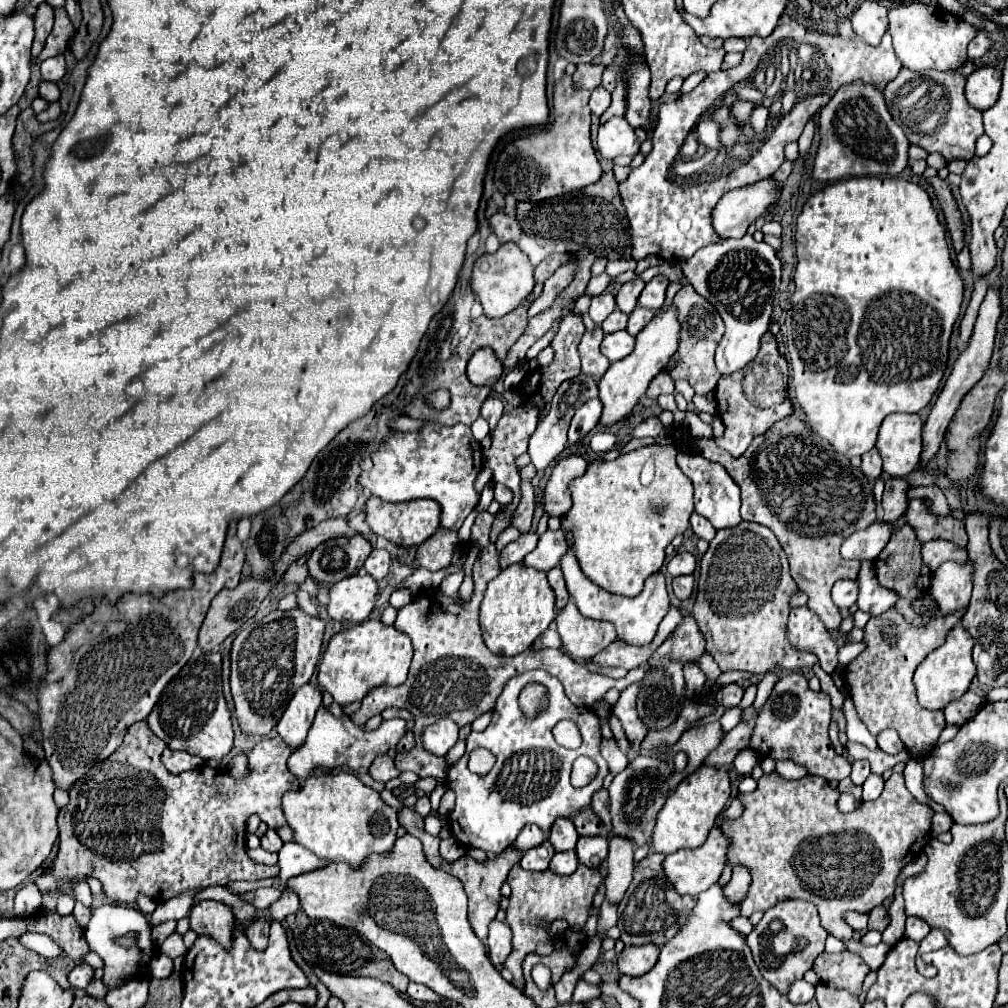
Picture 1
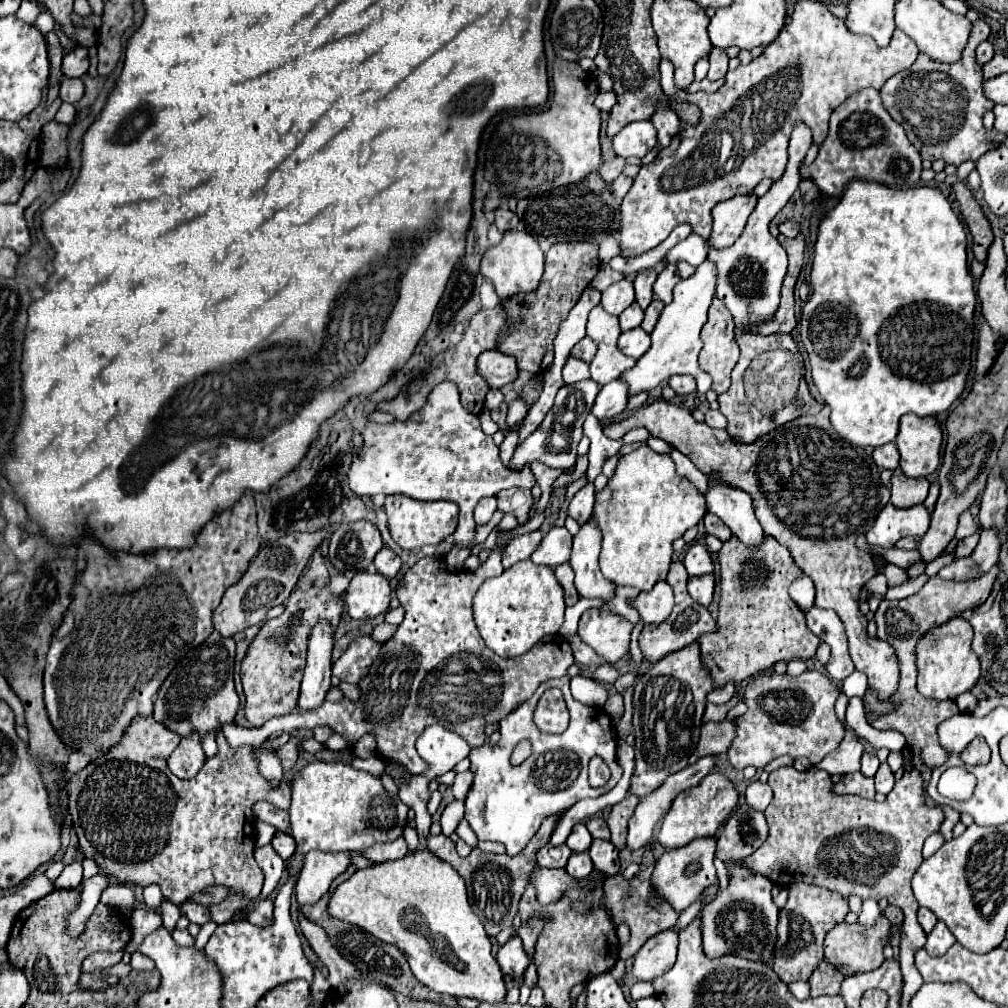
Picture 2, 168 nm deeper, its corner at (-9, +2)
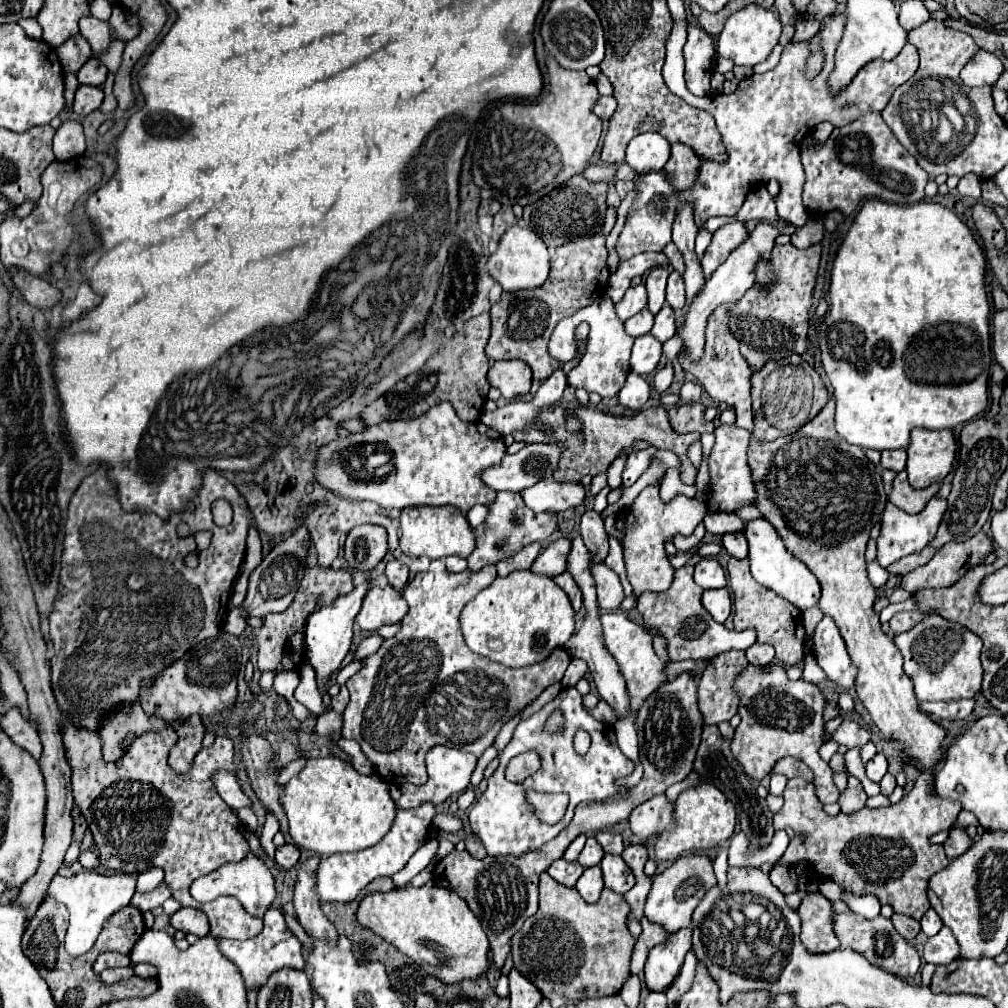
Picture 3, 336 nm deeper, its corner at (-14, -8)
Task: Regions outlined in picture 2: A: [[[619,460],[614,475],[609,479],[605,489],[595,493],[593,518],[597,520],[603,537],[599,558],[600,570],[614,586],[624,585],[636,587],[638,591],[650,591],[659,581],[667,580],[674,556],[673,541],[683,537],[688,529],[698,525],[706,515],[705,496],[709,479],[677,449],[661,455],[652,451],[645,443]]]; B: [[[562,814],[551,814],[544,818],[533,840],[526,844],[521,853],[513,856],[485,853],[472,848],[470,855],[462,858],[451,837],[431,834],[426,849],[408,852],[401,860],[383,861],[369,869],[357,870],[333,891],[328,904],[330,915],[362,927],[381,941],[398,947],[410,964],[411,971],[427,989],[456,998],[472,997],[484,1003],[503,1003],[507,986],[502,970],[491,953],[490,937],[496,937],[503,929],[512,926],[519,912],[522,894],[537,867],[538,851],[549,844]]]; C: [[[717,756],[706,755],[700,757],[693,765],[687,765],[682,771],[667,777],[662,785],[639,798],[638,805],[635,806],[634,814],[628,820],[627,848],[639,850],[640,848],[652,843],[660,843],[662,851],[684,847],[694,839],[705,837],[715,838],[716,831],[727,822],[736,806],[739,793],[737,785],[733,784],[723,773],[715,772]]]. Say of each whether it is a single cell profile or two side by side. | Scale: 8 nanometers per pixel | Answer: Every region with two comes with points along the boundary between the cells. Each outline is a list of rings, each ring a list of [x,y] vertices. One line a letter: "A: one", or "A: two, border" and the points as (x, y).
A: two, border (669, 453), (675, 471), (704, 496)
B: two, border (428, 847), (462, 878), (469, 907), (490, 936)
C: two, border (713, 771), (698, 784), (682, 790), (673, 799), (654, 834), (654, 840)

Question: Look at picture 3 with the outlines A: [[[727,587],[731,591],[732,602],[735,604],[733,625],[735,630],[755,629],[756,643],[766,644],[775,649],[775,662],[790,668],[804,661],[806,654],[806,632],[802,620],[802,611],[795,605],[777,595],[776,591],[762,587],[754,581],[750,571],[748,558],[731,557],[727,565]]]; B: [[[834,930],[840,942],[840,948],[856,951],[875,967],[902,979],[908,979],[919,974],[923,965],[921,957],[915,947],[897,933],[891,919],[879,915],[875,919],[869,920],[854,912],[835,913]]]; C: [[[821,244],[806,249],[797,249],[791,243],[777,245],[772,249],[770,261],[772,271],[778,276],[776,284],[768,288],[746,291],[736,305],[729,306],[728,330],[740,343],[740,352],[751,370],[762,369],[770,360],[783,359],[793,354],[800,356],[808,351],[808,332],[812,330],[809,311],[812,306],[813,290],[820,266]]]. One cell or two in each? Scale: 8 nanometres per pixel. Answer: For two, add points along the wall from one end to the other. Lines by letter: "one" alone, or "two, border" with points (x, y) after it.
A: one
B: one
C: one

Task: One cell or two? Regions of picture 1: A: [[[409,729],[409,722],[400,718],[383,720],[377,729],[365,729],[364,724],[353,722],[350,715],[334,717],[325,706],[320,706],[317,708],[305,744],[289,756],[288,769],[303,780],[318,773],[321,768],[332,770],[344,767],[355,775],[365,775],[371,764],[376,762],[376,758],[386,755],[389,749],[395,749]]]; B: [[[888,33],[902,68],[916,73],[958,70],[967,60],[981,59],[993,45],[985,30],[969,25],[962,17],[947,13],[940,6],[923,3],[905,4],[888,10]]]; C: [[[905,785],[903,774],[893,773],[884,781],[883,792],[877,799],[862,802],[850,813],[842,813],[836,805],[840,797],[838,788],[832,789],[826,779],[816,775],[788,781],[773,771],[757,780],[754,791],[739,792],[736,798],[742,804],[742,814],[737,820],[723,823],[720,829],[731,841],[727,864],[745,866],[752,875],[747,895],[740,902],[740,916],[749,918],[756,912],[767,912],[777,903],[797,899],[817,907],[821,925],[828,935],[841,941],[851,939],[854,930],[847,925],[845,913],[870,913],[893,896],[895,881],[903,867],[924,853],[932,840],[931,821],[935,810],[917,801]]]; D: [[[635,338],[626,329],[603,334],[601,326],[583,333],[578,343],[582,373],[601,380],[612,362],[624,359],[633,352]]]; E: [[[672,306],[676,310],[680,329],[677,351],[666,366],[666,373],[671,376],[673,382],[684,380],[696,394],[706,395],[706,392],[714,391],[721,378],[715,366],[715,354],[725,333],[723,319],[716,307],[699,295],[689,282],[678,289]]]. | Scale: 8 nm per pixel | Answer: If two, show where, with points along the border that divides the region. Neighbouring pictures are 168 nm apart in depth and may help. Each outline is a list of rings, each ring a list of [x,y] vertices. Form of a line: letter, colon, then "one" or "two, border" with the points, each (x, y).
A: one
B: two, border (976, 28), (975, 35), (968, 42), (966, 49), (968, 59)
C: one
D: two, border (604, 334), (599, 349), (602, 354), (612, 361)
E: one

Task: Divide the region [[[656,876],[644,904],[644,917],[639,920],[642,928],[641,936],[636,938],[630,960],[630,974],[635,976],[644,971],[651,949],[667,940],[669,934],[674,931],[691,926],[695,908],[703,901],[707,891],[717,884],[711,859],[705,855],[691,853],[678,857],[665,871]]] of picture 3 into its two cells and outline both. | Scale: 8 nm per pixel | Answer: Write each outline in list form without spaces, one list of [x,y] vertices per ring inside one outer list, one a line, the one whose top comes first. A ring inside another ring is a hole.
[[[691,853],[678,857],[665,871],[656,876],[644,904],[644,916],[664,927],[670,934],[691,926],[695,908],[703,901],[707,891],[717,884],[711,859],[705,855]]]
[[[645,916],[641,917],[639,923],[641,924],[642,932],[641,936],[636,938],[630,960],[630,974],[635,976],[637,976],[639,972],[644,971],[644,965],[649,951],[667,940],[670,934],[669,931],[664,930],[664,927],[651,922],[651,920]]]

